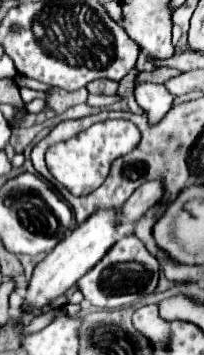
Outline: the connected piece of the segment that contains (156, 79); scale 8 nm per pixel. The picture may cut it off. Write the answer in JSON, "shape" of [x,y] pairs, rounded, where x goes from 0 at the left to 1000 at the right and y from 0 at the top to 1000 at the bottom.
{"shape":[[[765,192],[765,197],[745,197],[745,203],[696,203],[696,208],[667,220],[667,237],[686,237],[686,231],[804,237],[814,225],[833,225],[833,220],[873,214],[873,208],[892,208],[892,203],[863,197],[863,192]]]}

